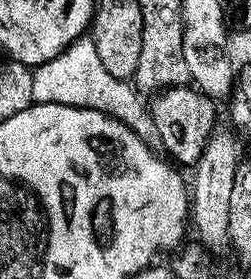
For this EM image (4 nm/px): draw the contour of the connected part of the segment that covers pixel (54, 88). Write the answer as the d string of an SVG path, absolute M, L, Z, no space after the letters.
M92 37L78 38L62 54L36 67L33 70L31 92L34 103L58 102L64 106L78 106L110 114L115 120L127 124L127 128L134 130L154 152L162 149L159 128L155 128L150 107L141 99L144 97L136 85L130 84L124 78L111 76L111 72L103 68L103 64L99 61L99 52L95 52Z

